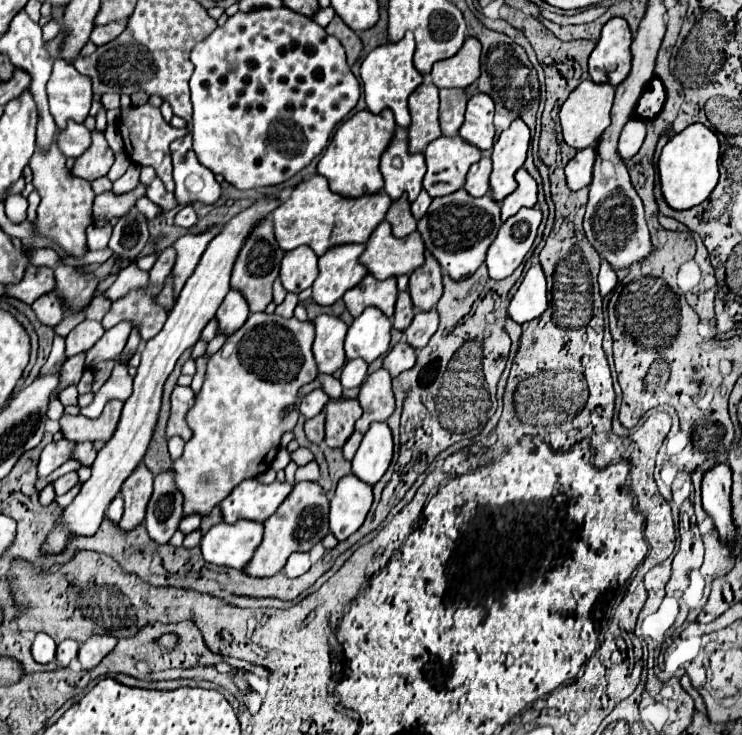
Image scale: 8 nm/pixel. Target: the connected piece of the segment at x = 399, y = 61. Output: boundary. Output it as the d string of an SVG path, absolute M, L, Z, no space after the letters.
M405 32L403 40L377 46L361 64L361 80L363 80L367 108L375 114L379 114L383 108L391 108L395 114L395 122L401 128L407 128L411 124L407 98L423 82L423 76L417 72L413 64L413 52L415 52L413 32Z

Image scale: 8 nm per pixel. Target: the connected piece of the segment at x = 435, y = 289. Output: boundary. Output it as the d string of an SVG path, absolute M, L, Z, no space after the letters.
M425 252L425 264L411 274L409 294L417 310L431 310L443 296L441 266L429 252Z

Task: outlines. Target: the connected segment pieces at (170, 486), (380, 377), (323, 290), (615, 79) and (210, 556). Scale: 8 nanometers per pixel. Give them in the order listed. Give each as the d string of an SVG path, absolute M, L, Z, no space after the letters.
M169 468L161 472L161 476L155 476L155 488L145 516L145 528L157 544L165 544L171 540L181 520L183 496L177 492L177 486L173 484L173 470Z
M385 368L367 376L359 392L359 402L363 406L363 416L355 422L355 430L365 434L371 422L385 422L395 408L395 398L391 390L391 376Z
M341 244L341 248L329 248L319 258L319 276L313 282L313 300L317 304L329 306L359 284L367 274L365 264L359 262L363 250L365 244Z
M613 18L603 26L601 38L589 56L589 76L593 82L621 84L631 68L631 44L633 36L629 24L621 18Z
M237 520L237 524L217 524L201 538L205 562L243 570L263 540L263 524Z

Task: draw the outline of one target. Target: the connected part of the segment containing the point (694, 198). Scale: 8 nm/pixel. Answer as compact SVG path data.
M697 122L675 134L659 156L659 180L667 204L675 210L687 210L709 198L719 180L721 144L715 130Z

